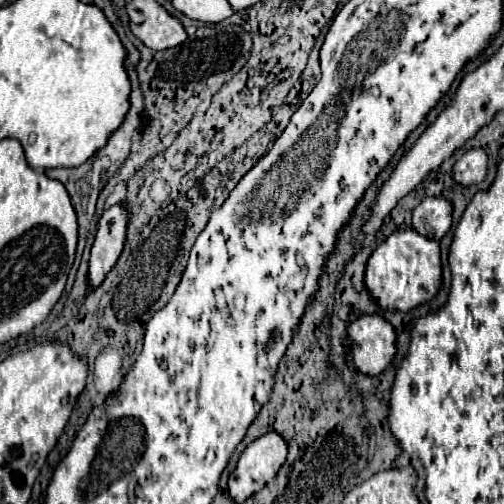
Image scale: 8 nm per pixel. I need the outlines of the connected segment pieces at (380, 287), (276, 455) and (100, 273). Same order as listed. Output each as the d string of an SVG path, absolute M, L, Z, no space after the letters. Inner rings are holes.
M415 229L391 233L371 255L365 271L367 289L375 301L389 311L411 311L431 301L441 287L441 251L439 241L429 239Z
M269 431L249 443L239 457L235 473L229 479L229 495L233 501L243 503L247 497L275 479L287 461L287 451L289 445L277 431Z
M115 203L113 207L105 209L97 227L97 237L89 259L89 283L91 283L89 291L97 287L117 263L125 245L127 227L129 211L121 203Z

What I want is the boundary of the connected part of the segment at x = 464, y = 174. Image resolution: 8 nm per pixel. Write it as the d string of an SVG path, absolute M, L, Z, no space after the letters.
M469 149L453 167L453 179L467 187L481 183L487 175L487 153L483 149Z

